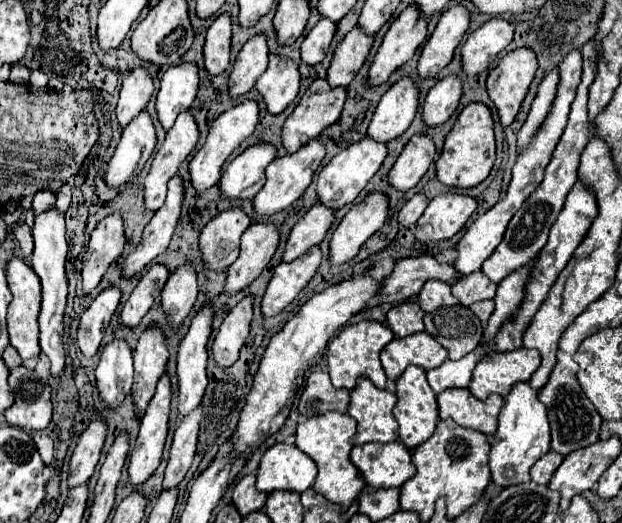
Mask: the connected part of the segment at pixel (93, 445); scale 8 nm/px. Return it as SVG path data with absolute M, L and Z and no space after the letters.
M91 420L87 430L81 434L71 456L71 464L69 464L69 478L67 478L69 488L81 486L91 478L99 462L105 434L107 434L107 426L101 420Z

